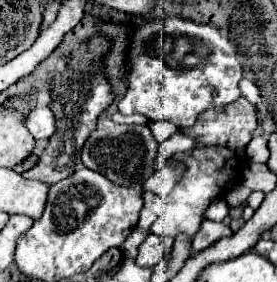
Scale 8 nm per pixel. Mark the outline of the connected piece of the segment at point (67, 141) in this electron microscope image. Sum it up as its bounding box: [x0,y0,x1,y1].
[22,36,112,182]

